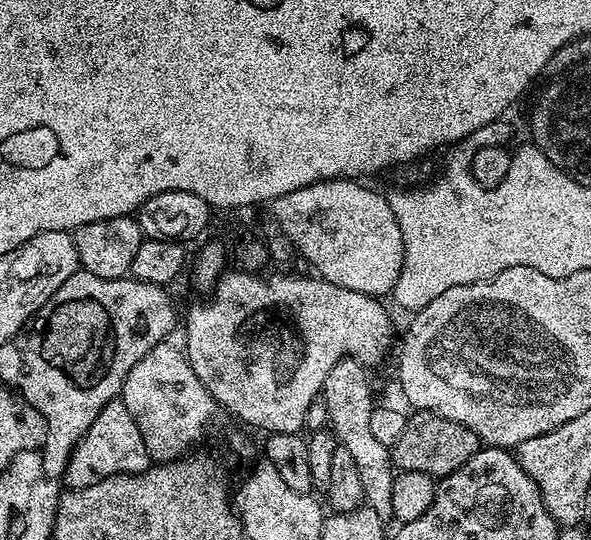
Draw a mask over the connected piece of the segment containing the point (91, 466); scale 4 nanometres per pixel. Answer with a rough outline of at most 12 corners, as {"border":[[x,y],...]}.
{"border":[[109,400],[74,447],[71,489],[145,472],[150,455],[128,406]]}

